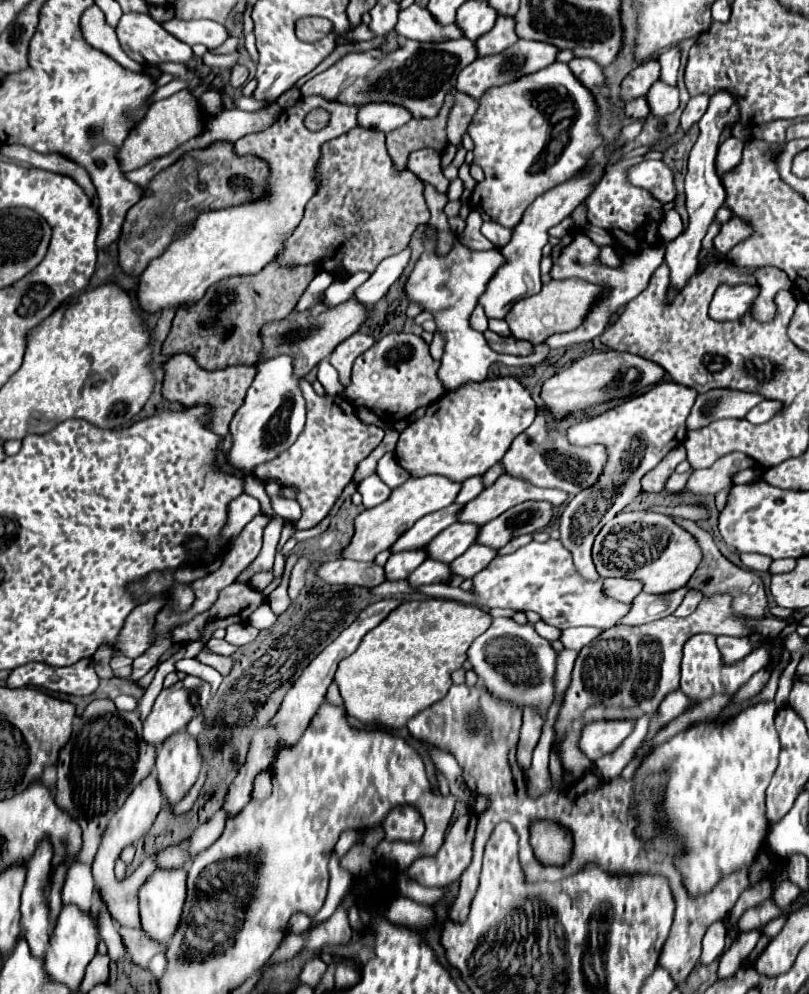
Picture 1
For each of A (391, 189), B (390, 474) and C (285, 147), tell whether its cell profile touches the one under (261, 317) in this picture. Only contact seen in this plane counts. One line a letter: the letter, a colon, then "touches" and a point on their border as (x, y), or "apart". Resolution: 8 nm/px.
A: touches (297, 266)
B: apart
C: touches (222, 281)

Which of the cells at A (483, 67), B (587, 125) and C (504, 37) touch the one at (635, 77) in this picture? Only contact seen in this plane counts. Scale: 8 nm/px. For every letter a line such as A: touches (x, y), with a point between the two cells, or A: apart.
A: apart
B: apart
C: apart

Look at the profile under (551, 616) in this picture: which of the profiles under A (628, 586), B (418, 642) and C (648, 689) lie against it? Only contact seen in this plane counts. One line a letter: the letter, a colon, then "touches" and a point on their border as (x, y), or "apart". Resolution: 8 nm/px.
A: touches (611, 596)
B: touches (459, 602)
C: touches (609, 628)

